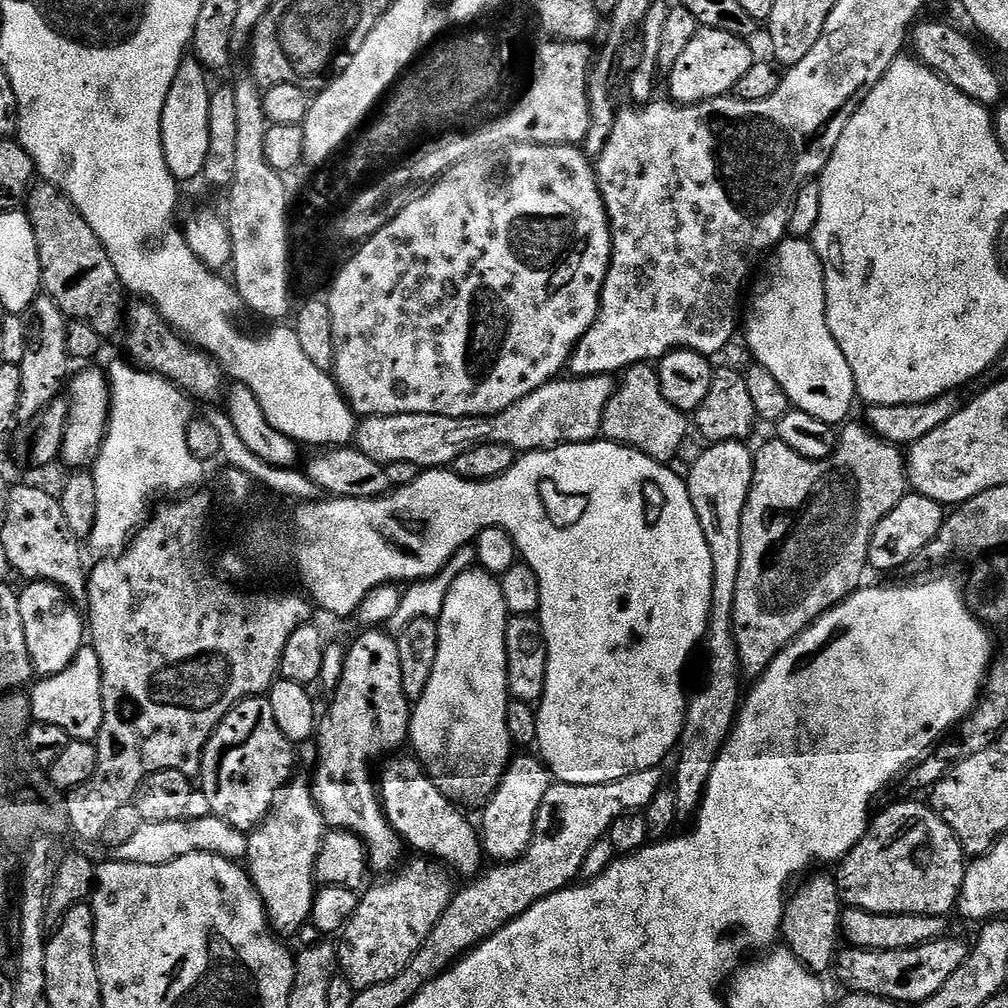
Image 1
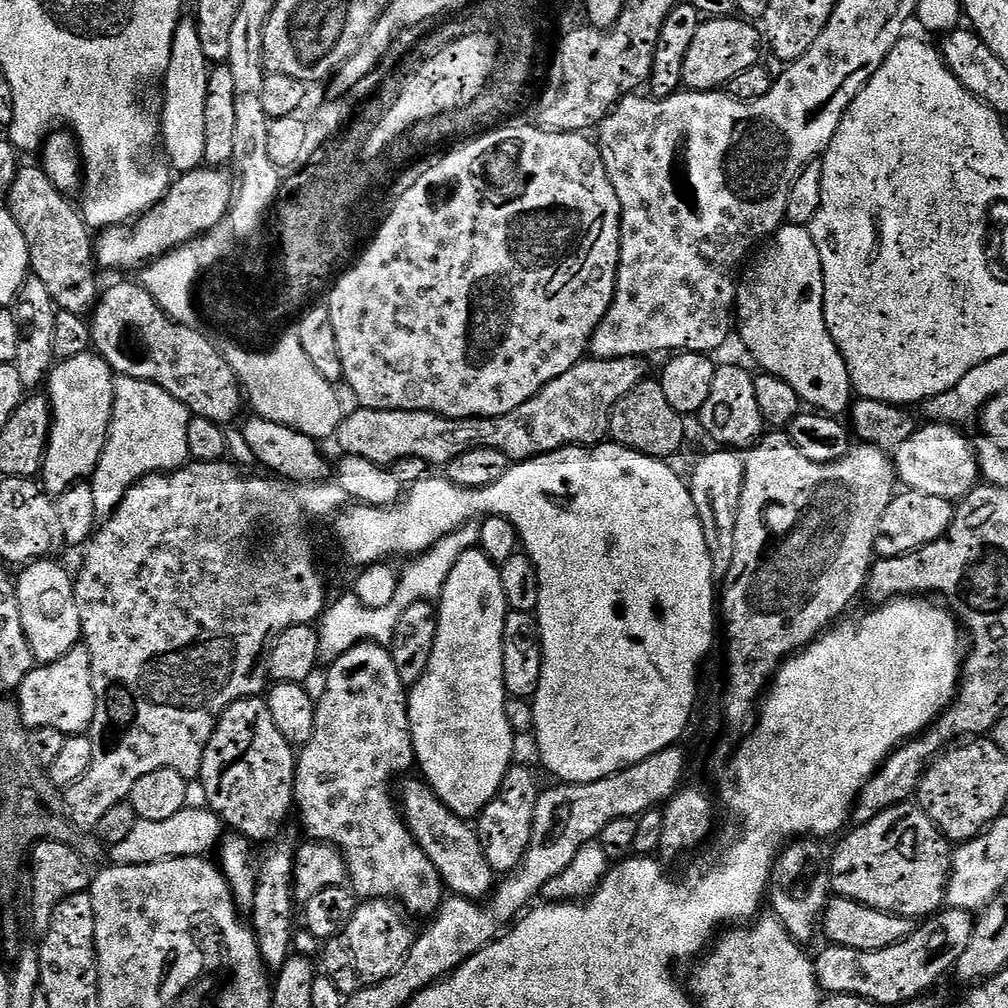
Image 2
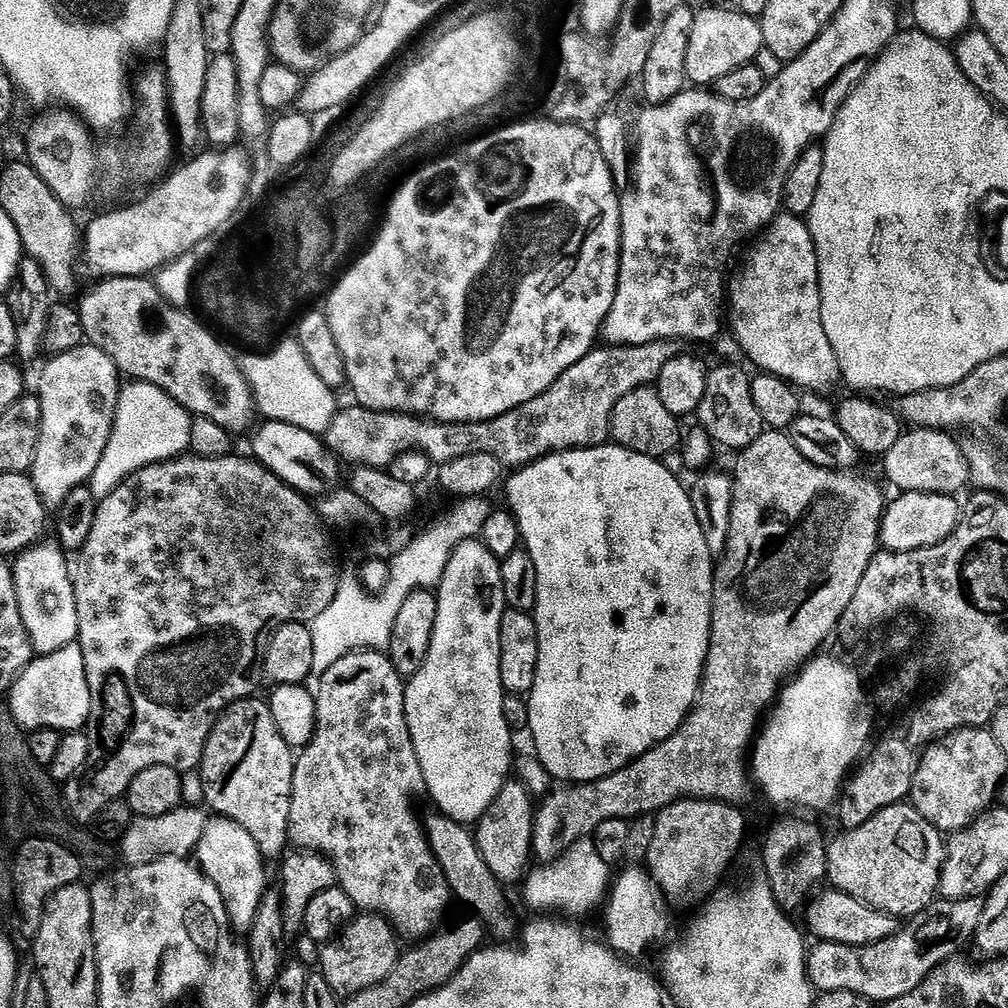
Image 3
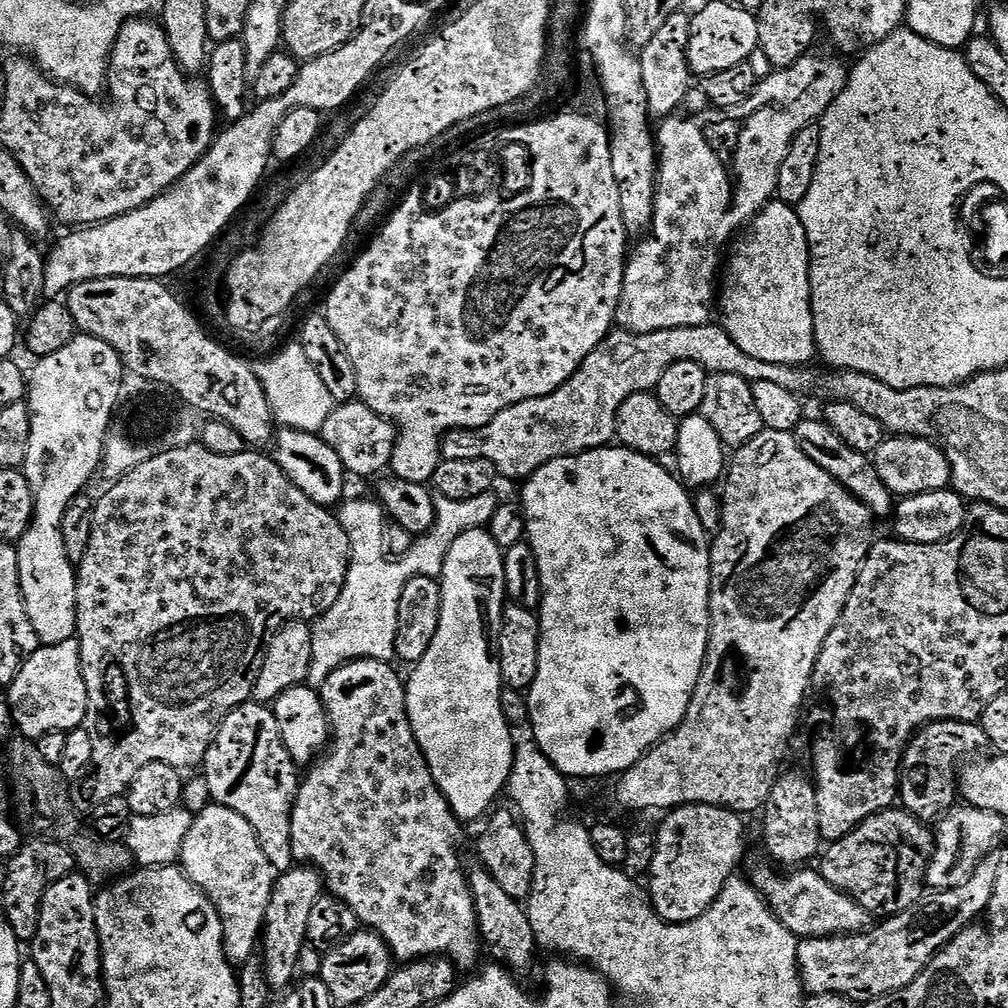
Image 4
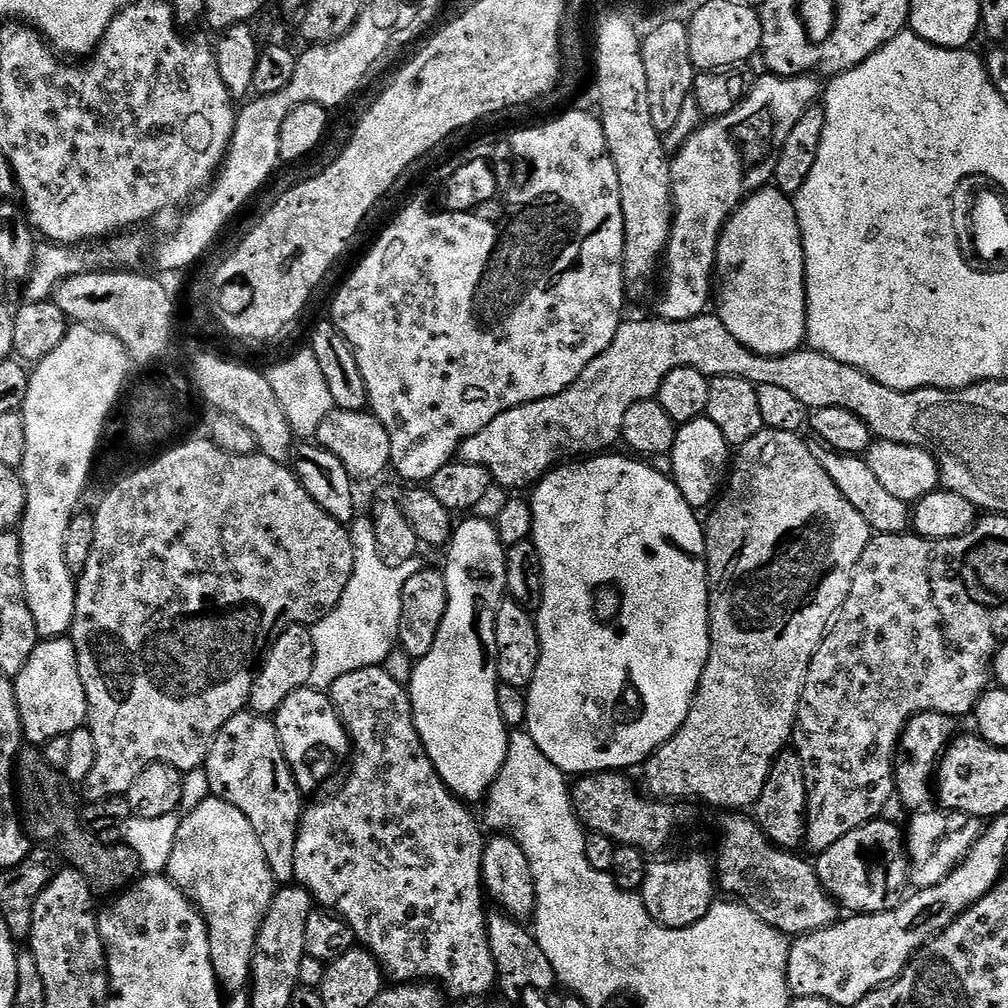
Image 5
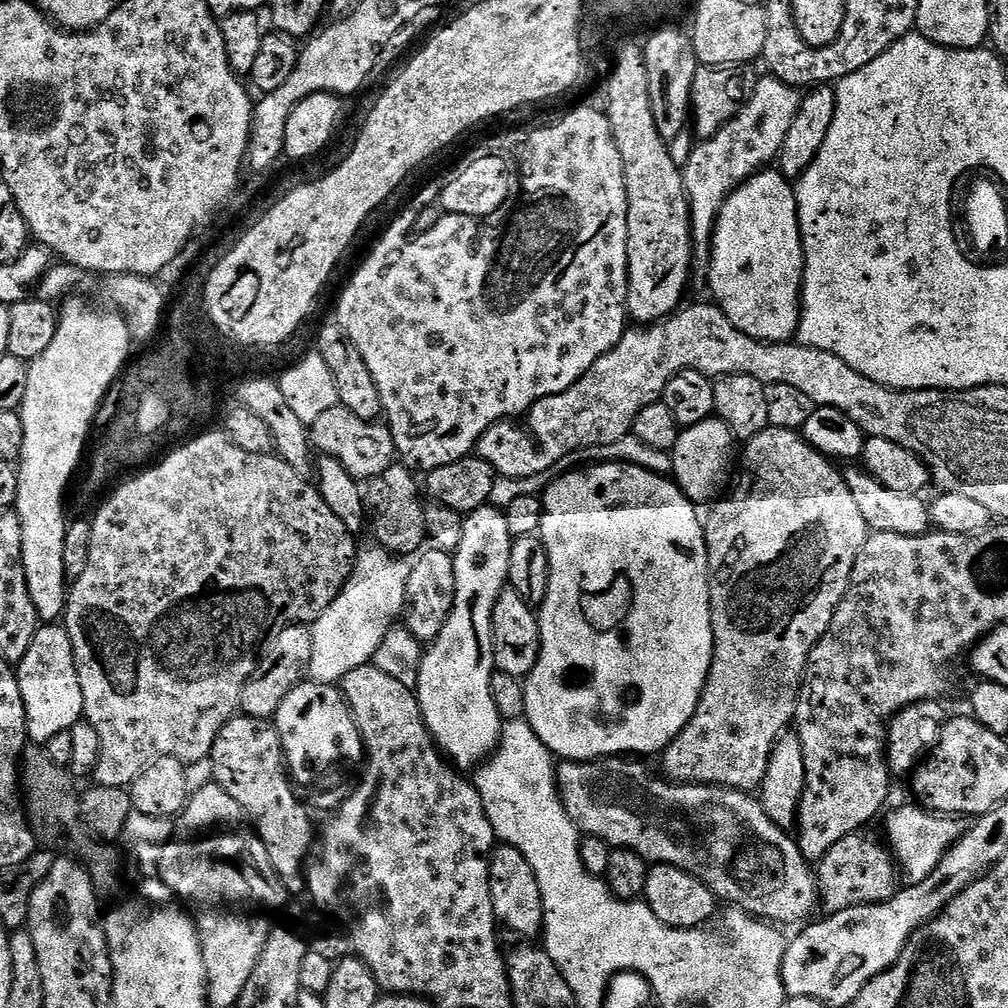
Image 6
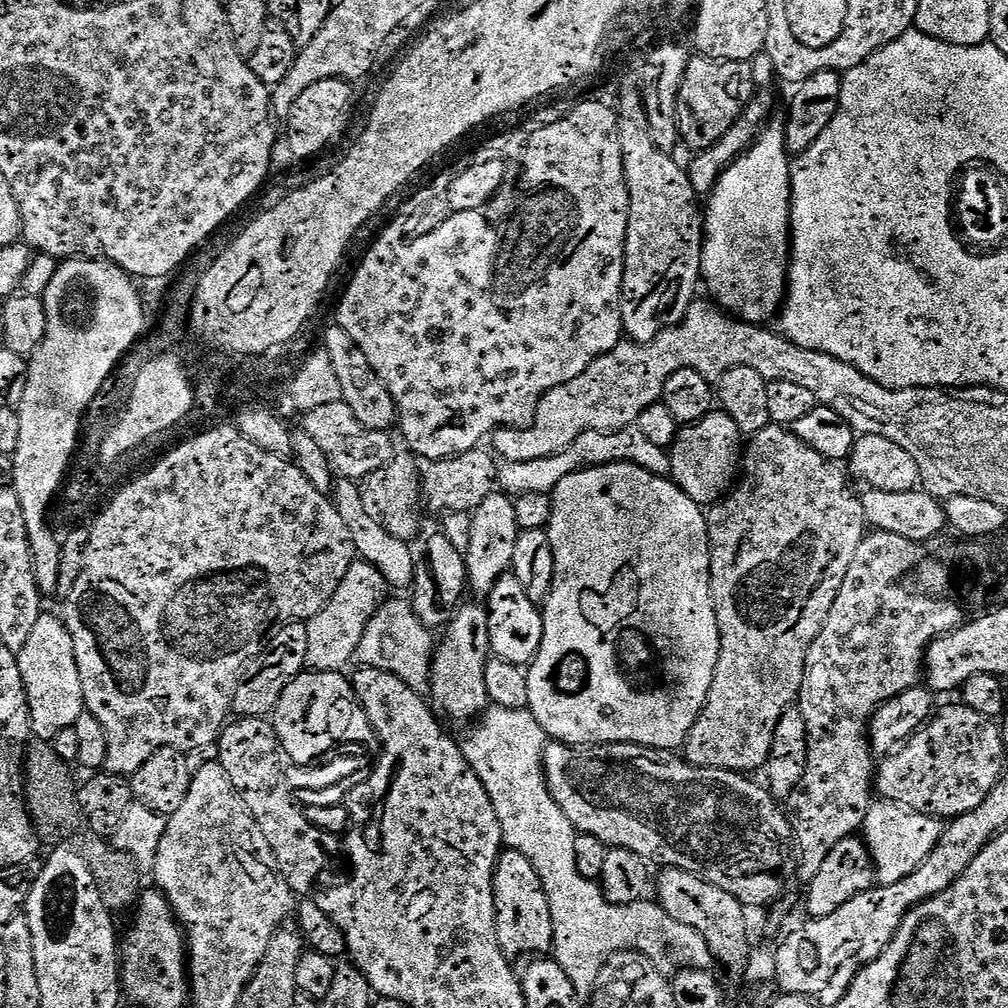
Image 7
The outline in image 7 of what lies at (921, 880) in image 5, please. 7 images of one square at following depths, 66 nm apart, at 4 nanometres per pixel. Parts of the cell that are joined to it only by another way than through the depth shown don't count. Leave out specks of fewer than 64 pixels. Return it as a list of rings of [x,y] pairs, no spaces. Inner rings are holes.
[[[877,799],[872,809],[866,814],[862,839],[868,845],[868,852],[876,867],[876,879],[881,885],[897,884],[902,878],[910,878],[926,862],[926,858],[938,846],[938,838],[944,833],[945,825],[935,816],[927,816],[918,810],[910,810],[910,806],[902,806],[893,800]]]

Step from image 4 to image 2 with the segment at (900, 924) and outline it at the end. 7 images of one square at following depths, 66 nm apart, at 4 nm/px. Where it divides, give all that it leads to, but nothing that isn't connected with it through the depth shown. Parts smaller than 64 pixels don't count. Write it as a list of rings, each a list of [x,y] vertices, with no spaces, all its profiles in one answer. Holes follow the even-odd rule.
[[[945,907],[943,910],[927,917],[924,924],[917,927],[902,942],[894,946],[886,946],[886,950],[850,950],[837,944],[824,946],[820,957],[815,957],[814,967],[816,970],[816,981],[821,989],[828,994],[854,994],[867,1000],[873,1000],[876,1005],[896,1004],[903,1006],[907,1000],[923,997],[947,972],[951,973],[956,967],[958,958],[970,946],[970,938],[974,934],[974,916],[971,912],[963,912],[957,908]]]

